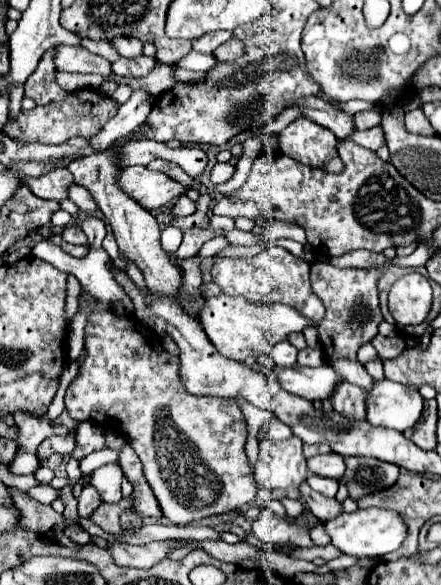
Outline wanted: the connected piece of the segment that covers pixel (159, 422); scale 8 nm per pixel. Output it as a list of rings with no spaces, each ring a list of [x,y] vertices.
[[[108,312],[92,314],[88,318],[84,340],[88,356],[84,364],[80,364],[78,380],[68,386],[66,410],[76,422],[92,418],[98,426],[108,424],[112,430],[128,438],[144,466],[148,484],[158,496],[164,516],[172,524],[184,526],[206,516],[238,510],[256,498],[252,466],[244,452],[248,428],[236,400],[188,394],[180,382],[178,356],[168,354],[162,344],[158,346],[158,334],[154,330],[144,326],[142,336],[142,324],[136,318],[122,318]]]

